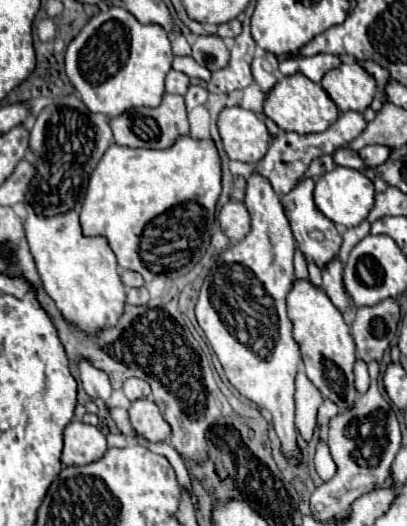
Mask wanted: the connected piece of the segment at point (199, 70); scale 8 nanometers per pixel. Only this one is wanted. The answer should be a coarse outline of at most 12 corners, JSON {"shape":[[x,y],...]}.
{"shape":[[176,57],[172,67],[190,79],[210,79],[192,57]]}

